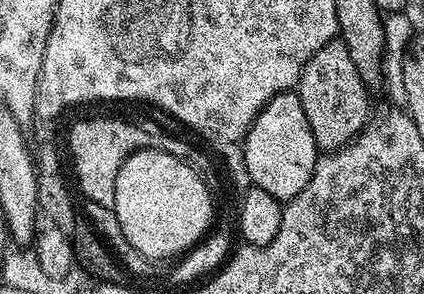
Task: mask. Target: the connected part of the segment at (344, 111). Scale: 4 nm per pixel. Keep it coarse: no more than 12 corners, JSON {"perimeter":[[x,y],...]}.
{"perimeter":[[343,41],[303,68],[301,98],[318,151],[370,121],[370,91]]}

